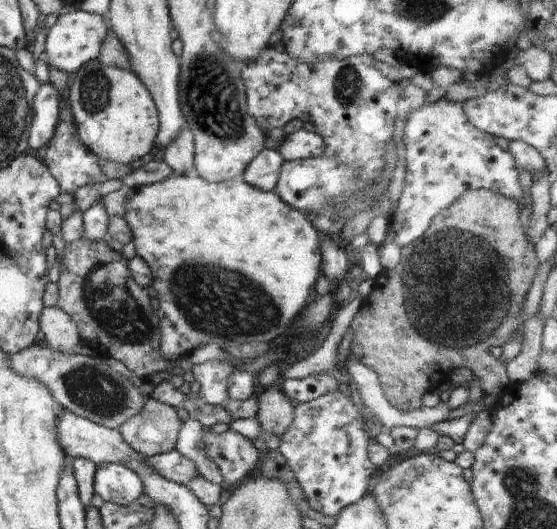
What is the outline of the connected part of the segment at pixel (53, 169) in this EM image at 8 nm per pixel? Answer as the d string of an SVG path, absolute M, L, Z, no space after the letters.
M66 96L61 101L61 109L59 111L59 120L54 136L48 146L40 153L43 163L46 164L50 174L54 176L56 182L58 182L58 186L64 193L74 193L81 186L104 184L107 177L100 168L97 156L80 142L77 128L75 127L74 114L70 109L70 102Z

